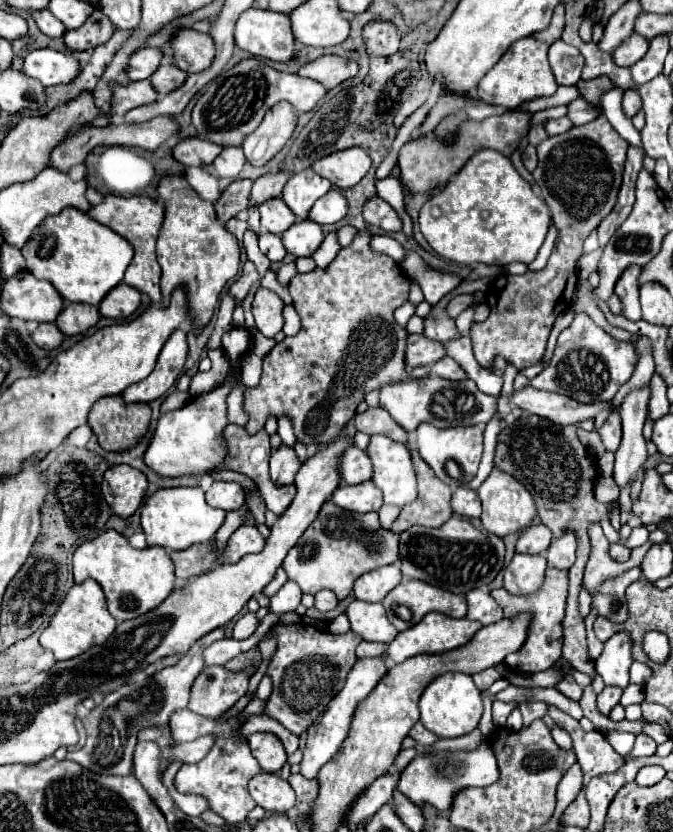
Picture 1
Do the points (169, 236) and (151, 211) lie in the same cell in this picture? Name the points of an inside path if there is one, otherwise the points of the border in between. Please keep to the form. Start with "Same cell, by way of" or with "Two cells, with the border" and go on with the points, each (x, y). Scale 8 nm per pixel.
Two cells, with the border (158, 200), (162, 201), (164, 206), (163, 225), (156, 241), (156, 257), (162, 270), (160, 279), (162, 302), (159, 305)

